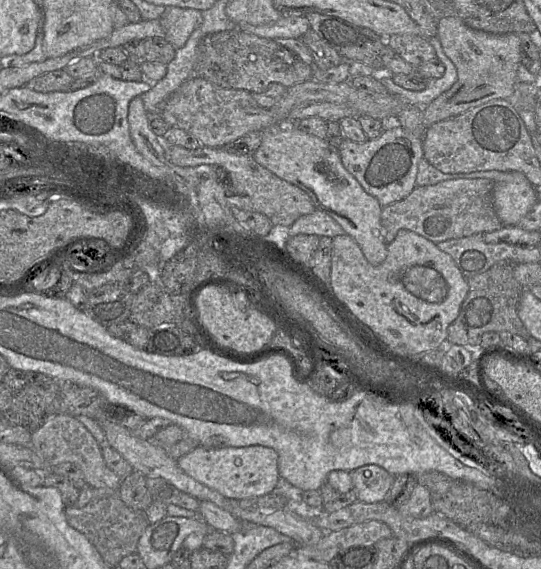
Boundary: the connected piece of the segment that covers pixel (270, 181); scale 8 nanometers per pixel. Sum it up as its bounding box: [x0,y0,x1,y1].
[165,143,316,230]

